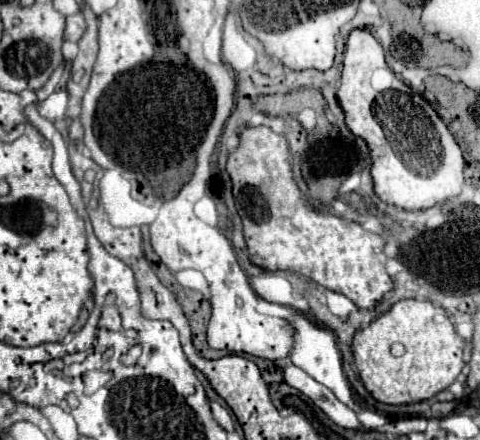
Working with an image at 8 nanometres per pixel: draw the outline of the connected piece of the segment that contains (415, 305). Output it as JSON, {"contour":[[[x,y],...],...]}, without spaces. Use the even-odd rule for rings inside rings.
{"contour":[[[396,302],[392,310],[354,334],[352,348],[354,364],[364,388],[384,404],[412,404],[428,400],[446,390],[464,368],[464,340],[456,334],[448,314],[432,302]],[[392,344],[404,344],[406,354],[392,356]]]}

